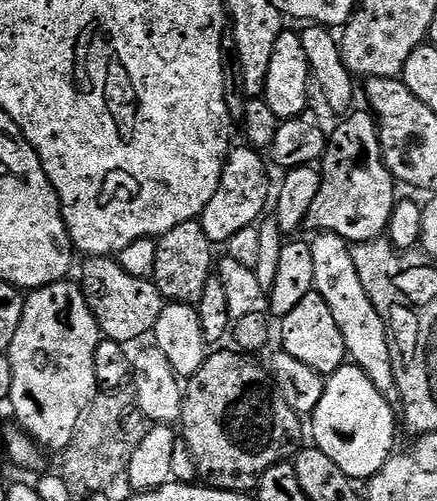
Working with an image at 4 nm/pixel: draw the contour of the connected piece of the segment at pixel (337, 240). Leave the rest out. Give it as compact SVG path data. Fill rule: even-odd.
M322 232L313 237L310 243L314 254L314 291L326 298L326 306L330 306L334 322L338 322L338 330L342 330L348 360L357 364L366 374L366 378L370 378L370 382L378 386L378 390L387 398L389 404L399 405L399 388L395 384L392 365L394 349L390 343L388 327L378 314L374 302L370 302L362 286L362 278L358 278L349 241L333 232Z

